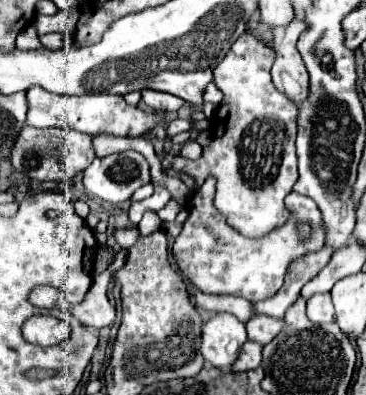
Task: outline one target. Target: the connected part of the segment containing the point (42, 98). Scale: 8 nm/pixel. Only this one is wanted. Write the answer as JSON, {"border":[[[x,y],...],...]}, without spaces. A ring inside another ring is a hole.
{"border":[[[33,87],[27,91],[27,101],[29,101],[29,111],[27,111],[27,125],[29,127],[75,129],[75,131],[87,133],[91,137],[95,137],[95,135],[115,135],[115,137],[117,135],[119,137],[145,135],[149,129],[153,129],[163,119],[163,111],[145,113],[139,107],[127,105],[123,97],[107,95],[107,93],[65,97],[65,95],[55,95],[55,93],[49,93],[45,89]]]}

